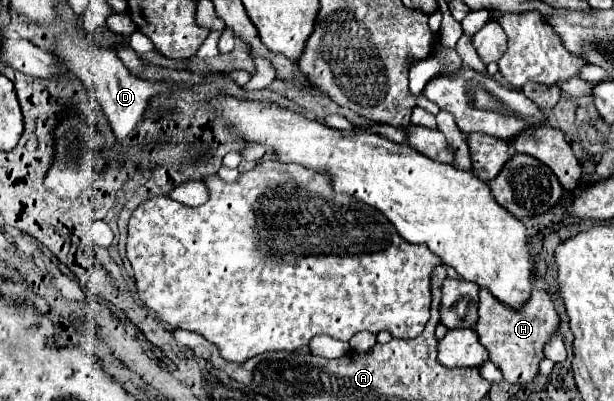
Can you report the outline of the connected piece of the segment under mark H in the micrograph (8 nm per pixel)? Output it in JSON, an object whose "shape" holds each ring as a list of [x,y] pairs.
{"shape":[[[531,276],[531,296],[521,308],[509,308],[501,304],[487,288],[479,290],[479,320],[475,330],[481,344],[489,350],[489,360],[503,372],[503,378],[511,384],[527,384],[539,374],[539,362],[545,358],[543,348],[549,344],[551,336],[559,332],[559,316],[545,290],[539,288],[537,278]]]}

